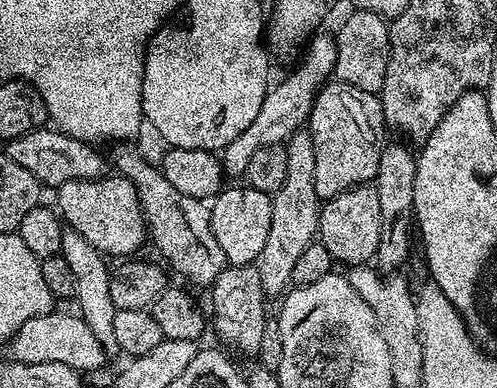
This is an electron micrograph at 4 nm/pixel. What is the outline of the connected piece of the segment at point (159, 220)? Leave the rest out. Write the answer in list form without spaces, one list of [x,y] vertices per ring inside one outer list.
[[[129,141],[118,142],[114,146],[117,148],[113,151],[113,159],[111,155],[111,163],[117,166],[114,167],[116,174],[125,176],[131,185],[135,185],[151,243],[157,246],[158,253],[162,255],[160,258],[170,268],[173,266],[183,278],[193,283],[212,285],[227,264],[223,249],[219,249],[219,241],[215,241],[215,233],[211,229],[209,207],[200,199],[179,193],[179,189],[167,181],[160,166],[153,164],[152,167],[147,160],[141,159],[140,153],[133,146]]]

